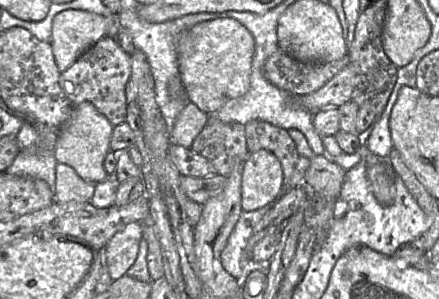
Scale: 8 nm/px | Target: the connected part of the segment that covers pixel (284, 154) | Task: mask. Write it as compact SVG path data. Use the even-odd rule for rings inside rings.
M251 120L245 124L245 137L249 154L265 149L278 158L283 170L281 194L288 192L290 179L300 157L288 131L265 121Z

